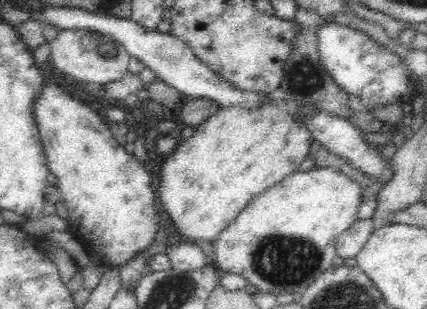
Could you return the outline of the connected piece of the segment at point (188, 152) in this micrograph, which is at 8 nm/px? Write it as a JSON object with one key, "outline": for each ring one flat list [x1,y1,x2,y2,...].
{"outline":[[278,93,273,103,246,111,239,107,220,109,201,125,198,125,190,138,178,142,173,151,162,157,159,165,159,197,161,207,170,219,174,229,186,243,200,247,202,243,217,241,220,233,232,223,239,212,253,197,263,193,265,189,273,187,283,181,290,173,297,170,301,161,309,153,309,145,313,143,313,136,305,126,299,126,295,119,299,115,311,115,318,110,312,105,300,105,285,100]]}

